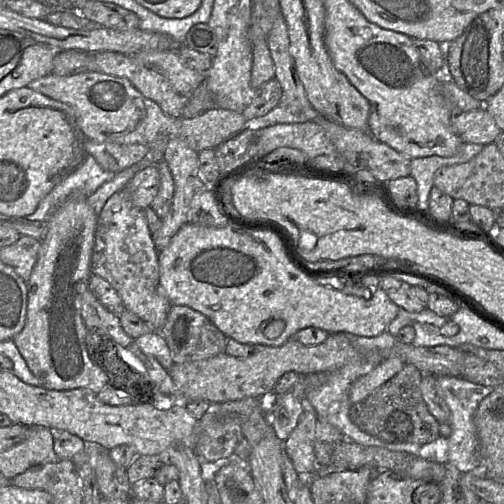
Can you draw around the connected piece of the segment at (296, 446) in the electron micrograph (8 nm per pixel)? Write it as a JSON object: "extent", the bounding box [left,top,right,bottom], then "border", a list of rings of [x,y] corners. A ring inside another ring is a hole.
{"extent":[283,399,317,483],"border":[[[301,399],[304,411],[295,429],[283,441],[285,453],[289,457],[296,473],[304,478],[304,483],[316,476],[316,459],[313,451],[317,415],[314,408]]]}

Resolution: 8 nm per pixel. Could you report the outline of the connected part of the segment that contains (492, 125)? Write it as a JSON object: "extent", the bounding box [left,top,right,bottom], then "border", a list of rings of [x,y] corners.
{"extent":[451,107,502,143],"border":[[[485,107],[452,116],[451,125],[463,143],[494,143],[502,132]]]}

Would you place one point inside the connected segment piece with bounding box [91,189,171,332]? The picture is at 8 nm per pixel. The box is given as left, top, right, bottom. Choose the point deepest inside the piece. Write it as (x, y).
(124, 254)

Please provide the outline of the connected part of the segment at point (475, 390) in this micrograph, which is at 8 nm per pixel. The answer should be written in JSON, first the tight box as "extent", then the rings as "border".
{"extent":[436,376,492,473],"border":[[[436,376],[443,397],[451,412],[449,425],[452,433],[448,440],[448,469],[456,469],[461,473],[467,473],[480,465],[479,442],[473,415],[480,402],[491,393],[492,388],[471,382],[463,377]]]}

